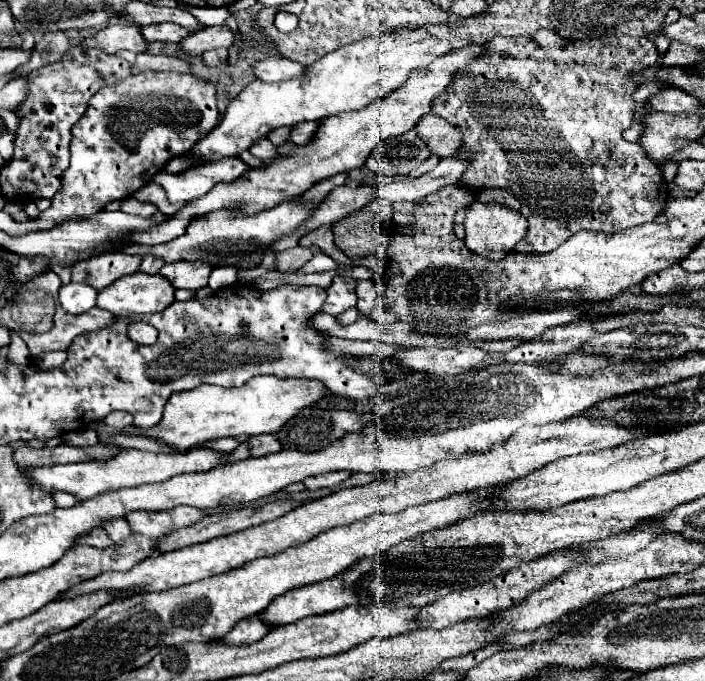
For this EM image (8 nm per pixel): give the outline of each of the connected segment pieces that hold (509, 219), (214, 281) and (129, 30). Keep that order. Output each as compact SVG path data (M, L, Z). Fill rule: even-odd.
M473 201L465 217L465 245L481 257L499 261L525 237L527 229L529 229L529 223L519 211L511 211L507 205L501 205L495 201L493 203Z
M227 265L227 267L217 267L213 273L211 273L211 279L209 279L209 287L213 289L213 291L217 291L217 289L221 289L221 287L225 287L225 285L229 285L229 283L233 283L233 279L235 279L235 273L237 269L233 267L233 265Z
M109 25L85 39L83 47L97 47L105 53L117 53L121 49L141 53L147 49L147 41L141 35L141 29L135 25Z

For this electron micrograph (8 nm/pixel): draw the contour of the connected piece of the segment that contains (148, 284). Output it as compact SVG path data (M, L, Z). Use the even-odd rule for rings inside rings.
M137 271L99 291L97 307L113 315L161 313L175 301L175 287L163 275Z

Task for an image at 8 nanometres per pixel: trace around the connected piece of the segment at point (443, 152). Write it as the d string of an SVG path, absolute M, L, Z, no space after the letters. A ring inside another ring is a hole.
M433 113L421 117L421 121L417 123L417 133L427 143L429 151L439 157L455 155L463 147L463 133L455 125Z

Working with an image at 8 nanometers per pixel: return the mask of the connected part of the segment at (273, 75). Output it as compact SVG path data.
M267 57L267 59L261 59L253 65L255 77L261 81L267 81L267 83L299 77L303 73L303 69L305 67L301 67L301 63L285 59L285 57Z

